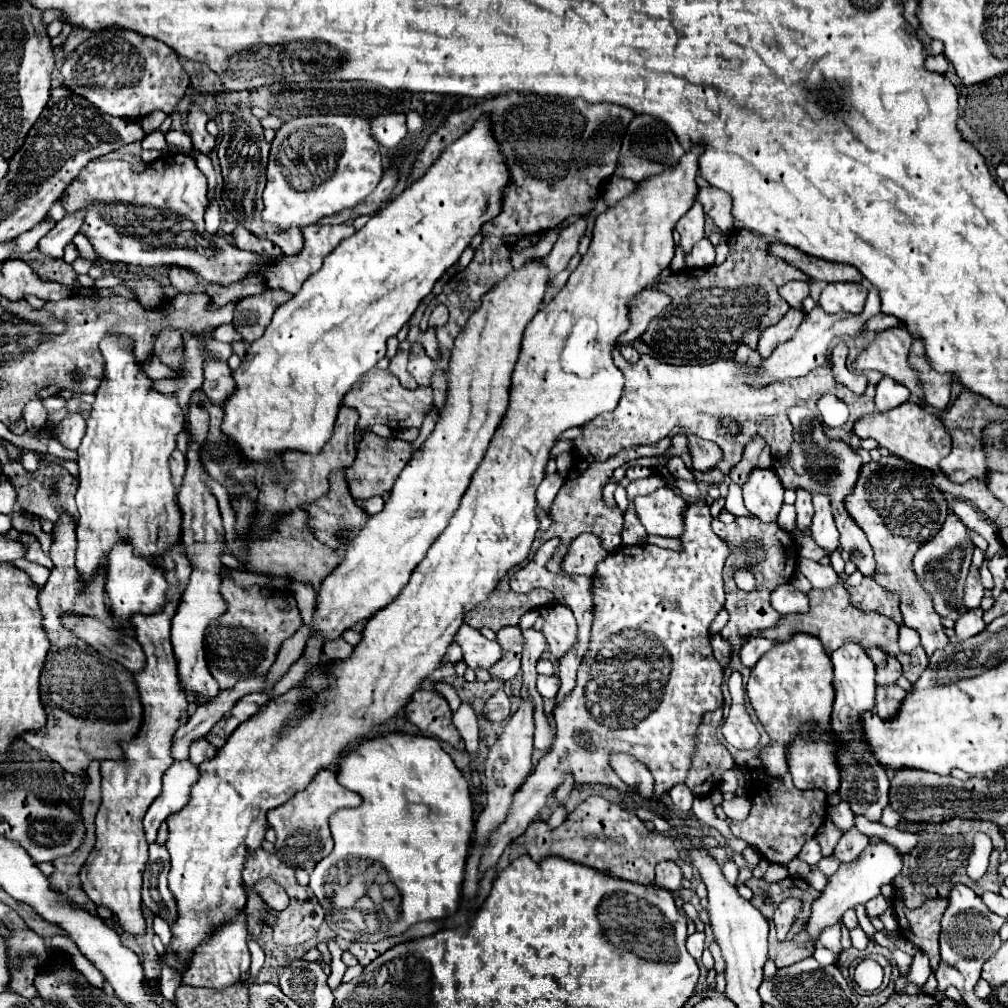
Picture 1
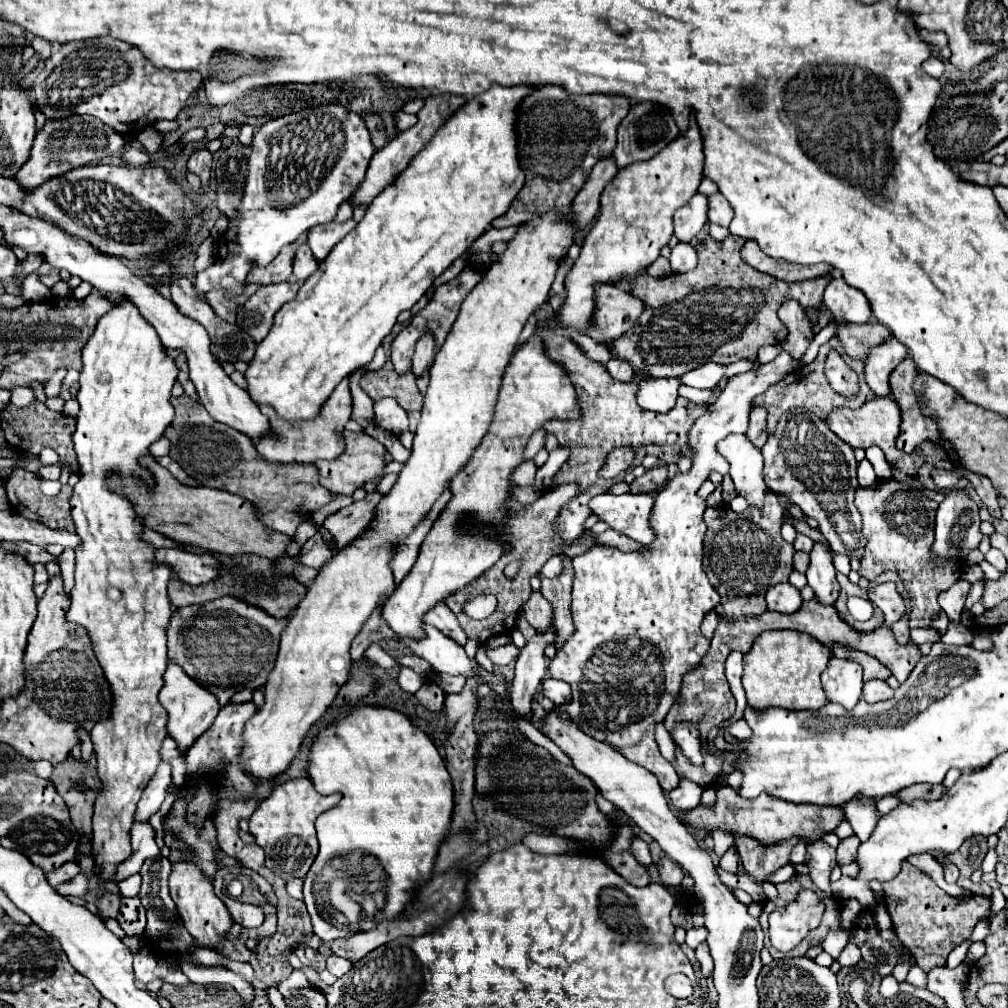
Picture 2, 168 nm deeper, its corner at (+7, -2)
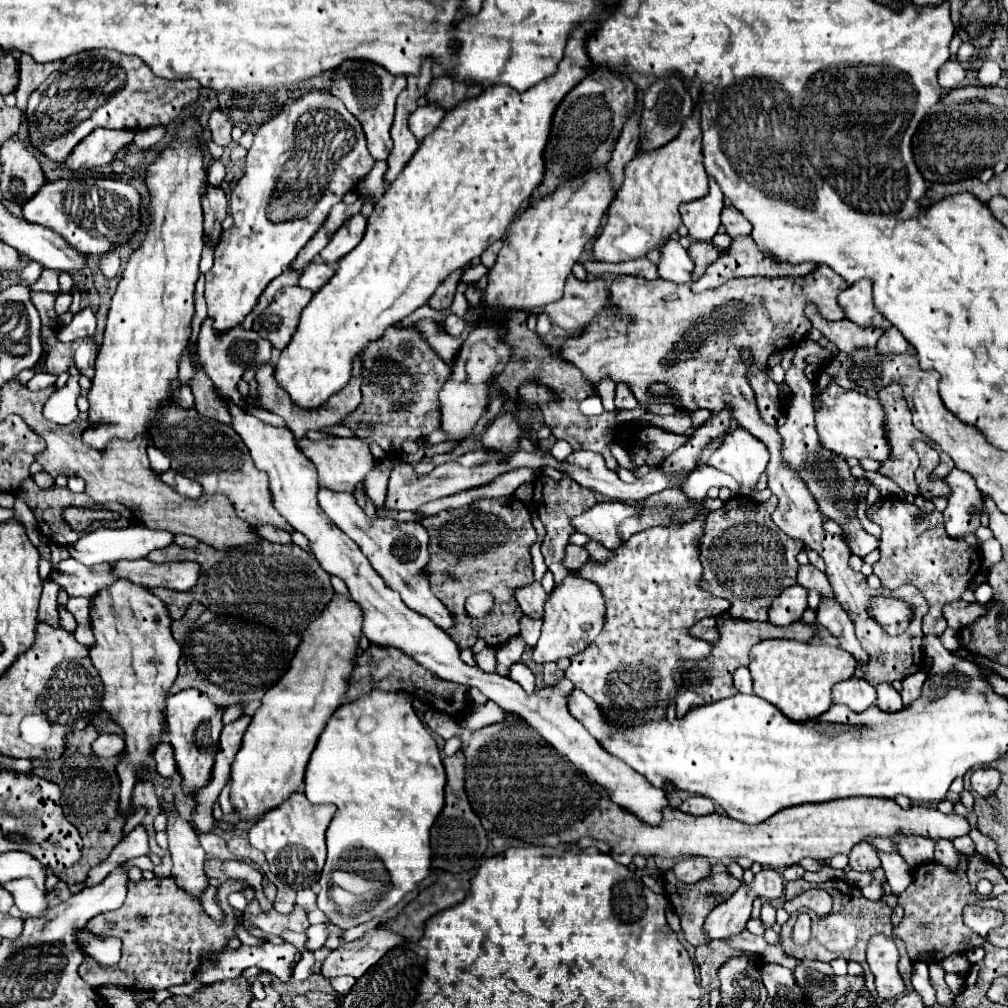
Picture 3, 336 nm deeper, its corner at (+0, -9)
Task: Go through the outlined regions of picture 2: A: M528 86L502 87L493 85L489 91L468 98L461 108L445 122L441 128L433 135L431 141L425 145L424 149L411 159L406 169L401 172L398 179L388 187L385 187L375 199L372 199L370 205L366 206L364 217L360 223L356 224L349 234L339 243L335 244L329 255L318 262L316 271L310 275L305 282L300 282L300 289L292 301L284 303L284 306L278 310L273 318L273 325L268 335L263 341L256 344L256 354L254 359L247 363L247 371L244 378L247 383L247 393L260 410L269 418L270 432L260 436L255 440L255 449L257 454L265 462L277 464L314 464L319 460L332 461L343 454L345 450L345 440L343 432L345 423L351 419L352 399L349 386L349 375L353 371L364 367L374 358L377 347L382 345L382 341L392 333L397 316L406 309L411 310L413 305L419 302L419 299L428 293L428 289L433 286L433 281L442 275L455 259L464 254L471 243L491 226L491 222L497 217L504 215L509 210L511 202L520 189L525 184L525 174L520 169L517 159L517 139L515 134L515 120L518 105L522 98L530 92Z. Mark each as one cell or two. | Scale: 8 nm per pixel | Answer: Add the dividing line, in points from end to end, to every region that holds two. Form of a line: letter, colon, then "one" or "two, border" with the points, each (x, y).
A: two, border (347, 378), (334, 387), (318, 413), (308, 420), (287, 421), (269, 405), (260, 406)

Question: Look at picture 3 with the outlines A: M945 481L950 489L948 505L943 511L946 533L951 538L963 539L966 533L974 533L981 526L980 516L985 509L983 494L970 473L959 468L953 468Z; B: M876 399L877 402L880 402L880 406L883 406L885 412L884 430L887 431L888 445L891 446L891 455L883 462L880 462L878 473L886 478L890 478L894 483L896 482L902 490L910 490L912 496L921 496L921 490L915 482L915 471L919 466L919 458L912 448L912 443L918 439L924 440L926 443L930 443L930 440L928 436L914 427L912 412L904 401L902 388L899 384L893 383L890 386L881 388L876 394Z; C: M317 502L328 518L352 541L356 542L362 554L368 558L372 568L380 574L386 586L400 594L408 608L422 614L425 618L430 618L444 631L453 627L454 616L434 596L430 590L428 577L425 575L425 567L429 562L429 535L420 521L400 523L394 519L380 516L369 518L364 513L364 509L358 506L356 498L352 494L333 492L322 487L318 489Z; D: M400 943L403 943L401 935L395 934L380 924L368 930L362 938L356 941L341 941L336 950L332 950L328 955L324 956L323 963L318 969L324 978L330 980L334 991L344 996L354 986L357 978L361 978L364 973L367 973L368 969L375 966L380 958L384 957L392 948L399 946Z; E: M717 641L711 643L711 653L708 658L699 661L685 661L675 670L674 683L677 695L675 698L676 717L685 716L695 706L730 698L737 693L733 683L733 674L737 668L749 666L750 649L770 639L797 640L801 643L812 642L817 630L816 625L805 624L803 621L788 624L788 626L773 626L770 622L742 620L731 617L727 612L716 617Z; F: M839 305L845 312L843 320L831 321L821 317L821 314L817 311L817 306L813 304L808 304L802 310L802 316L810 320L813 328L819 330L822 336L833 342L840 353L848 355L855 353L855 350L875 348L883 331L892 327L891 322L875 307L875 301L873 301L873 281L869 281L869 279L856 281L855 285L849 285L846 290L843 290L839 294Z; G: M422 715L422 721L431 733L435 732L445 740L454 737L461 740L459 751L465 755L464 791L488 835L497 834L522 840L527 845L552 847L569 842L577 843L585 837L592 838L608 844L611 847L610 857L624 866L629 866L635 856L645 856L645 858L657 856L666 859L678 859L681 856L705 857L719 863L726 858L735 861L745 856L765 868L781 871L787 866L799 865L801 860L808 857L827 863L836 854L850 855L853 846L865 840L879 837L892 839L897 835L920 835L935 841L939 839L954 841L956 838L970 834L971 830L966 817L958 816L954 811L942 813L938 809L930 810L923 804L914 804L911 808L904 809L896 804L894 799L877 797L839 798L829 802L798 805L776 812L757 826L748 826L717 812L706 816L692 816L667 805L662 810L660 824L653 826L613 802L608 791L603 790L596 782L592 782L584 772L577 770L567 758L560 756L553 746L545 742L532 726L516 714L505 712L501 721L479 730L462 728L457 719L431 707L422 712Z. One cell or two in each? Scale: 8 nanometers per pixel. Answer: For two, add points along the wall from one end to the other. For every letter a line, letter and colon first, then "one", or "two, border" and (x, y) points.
A: one
B: one
C: one
D: two, border (355, 979), (351, 975), (338, 975), (330, 981)
E: one
F: two, border (844, 317), (857, 325), (864, 327), (872, 325), (883, 330)
G: one

